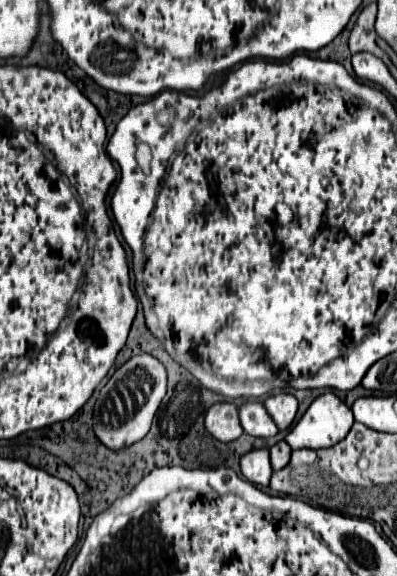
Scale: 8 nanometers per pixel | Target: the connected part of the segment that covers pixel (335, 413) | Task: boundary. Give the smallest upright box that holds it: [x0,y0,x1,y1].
[286,393,354,449]

